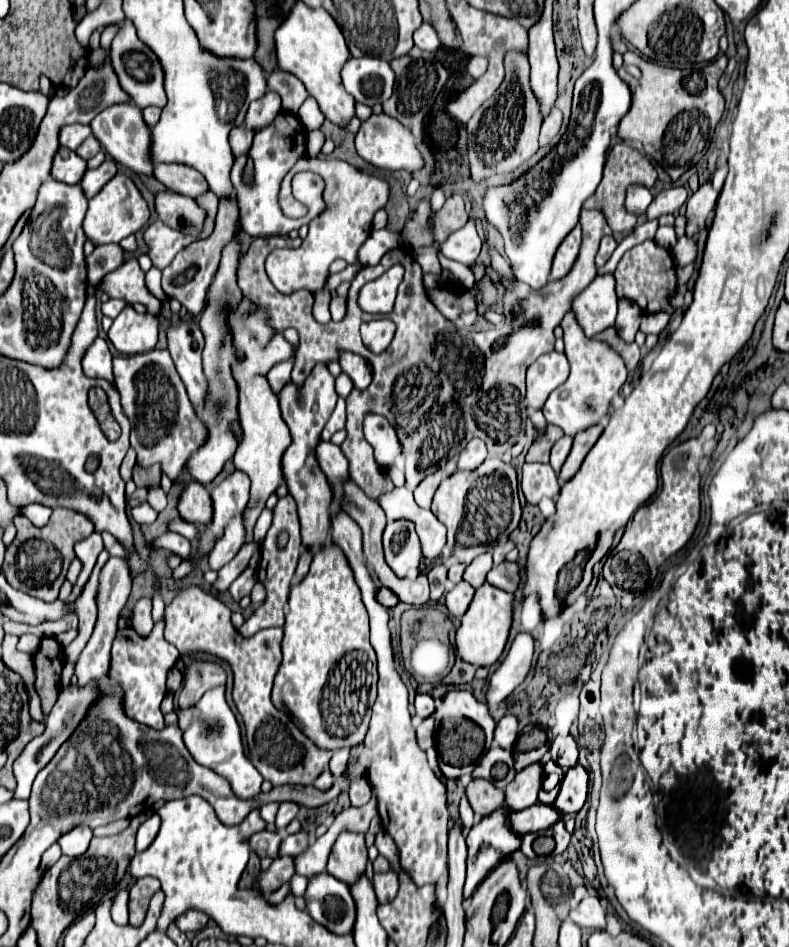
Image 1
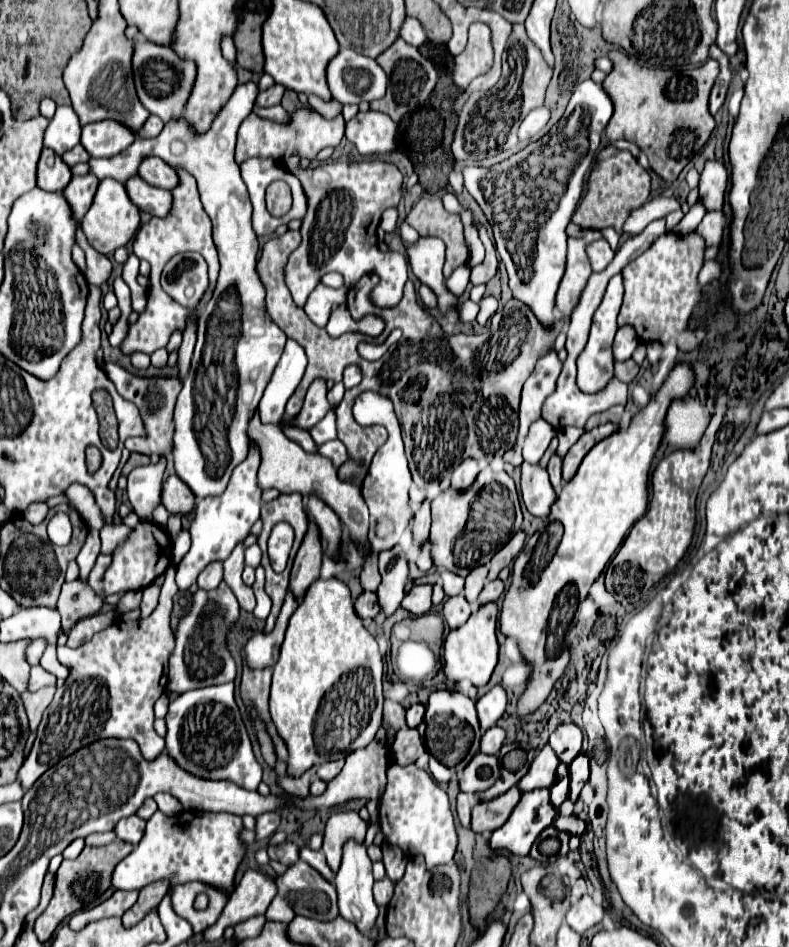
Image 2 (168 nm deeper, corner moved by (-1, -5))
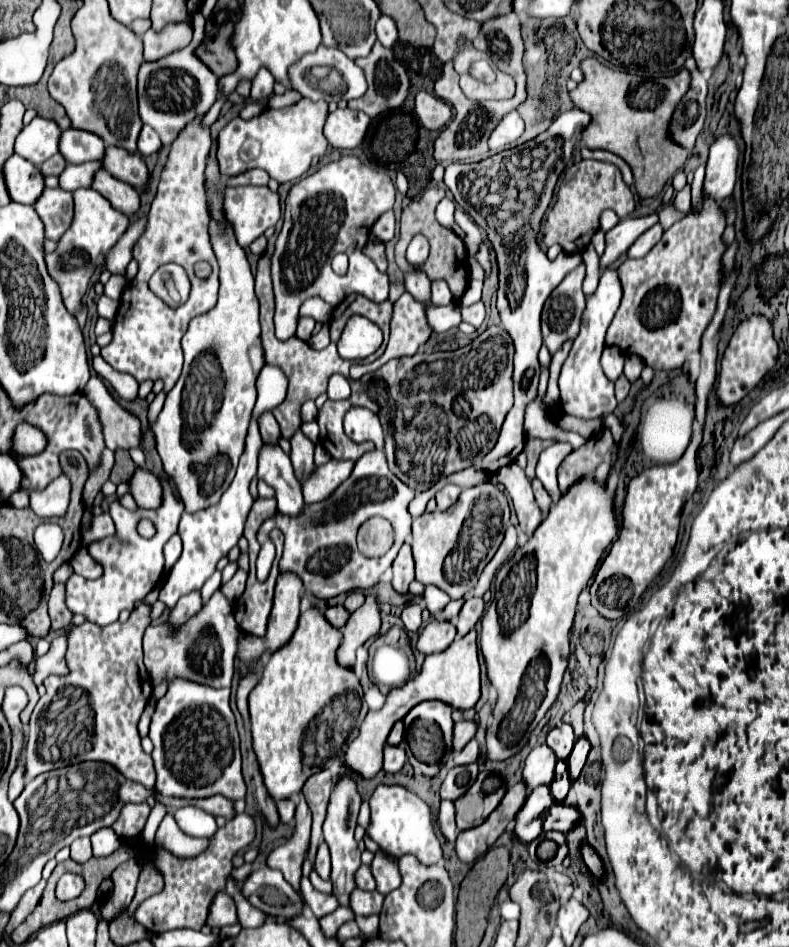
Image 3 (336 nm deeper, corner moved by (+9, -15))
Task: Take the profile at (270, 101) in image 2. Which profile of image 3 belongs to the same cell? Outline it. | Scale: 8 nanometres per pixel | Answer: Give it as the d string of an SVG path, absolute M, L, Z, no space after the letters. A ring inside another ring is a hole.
M261 68L251 84L253 84L251 96L249 96L251 102L267 102L269 96L273 96L273 84L275 84L275 80L273 80L269 70Z

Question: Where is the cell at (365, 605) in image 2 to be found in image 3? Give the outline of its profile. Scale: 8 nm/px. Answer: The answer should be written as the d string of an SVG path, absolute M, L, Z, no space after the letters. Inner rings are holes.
M333 606L333 608L329 608L327 612L325 612L325 618L329 618L329 622L331 624L335 624L335 628L341 628L347 620L349 620L349 612L347 612L347 608L345 606Z

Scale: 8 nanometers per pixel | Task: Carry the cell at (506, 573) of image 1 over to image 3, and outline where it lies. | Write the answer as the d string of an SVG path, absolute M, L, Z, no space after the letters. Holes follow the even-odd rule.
M467 598L461 612L459 612L459 620L457 620L457 636L465 636L469 630L475 628L475 624L479 622L479 618L483 616L485 610L485 600L483 598Z

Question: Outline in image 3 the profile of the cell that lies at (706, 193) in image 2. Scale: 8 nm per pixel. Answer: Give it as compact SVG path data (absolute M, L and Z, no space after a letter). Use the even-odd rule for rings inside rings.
M719 136L713 140L705 170L703 192L711 196L715 202L723 202L731 196L735 188L739 162L739 148L731 136Z

